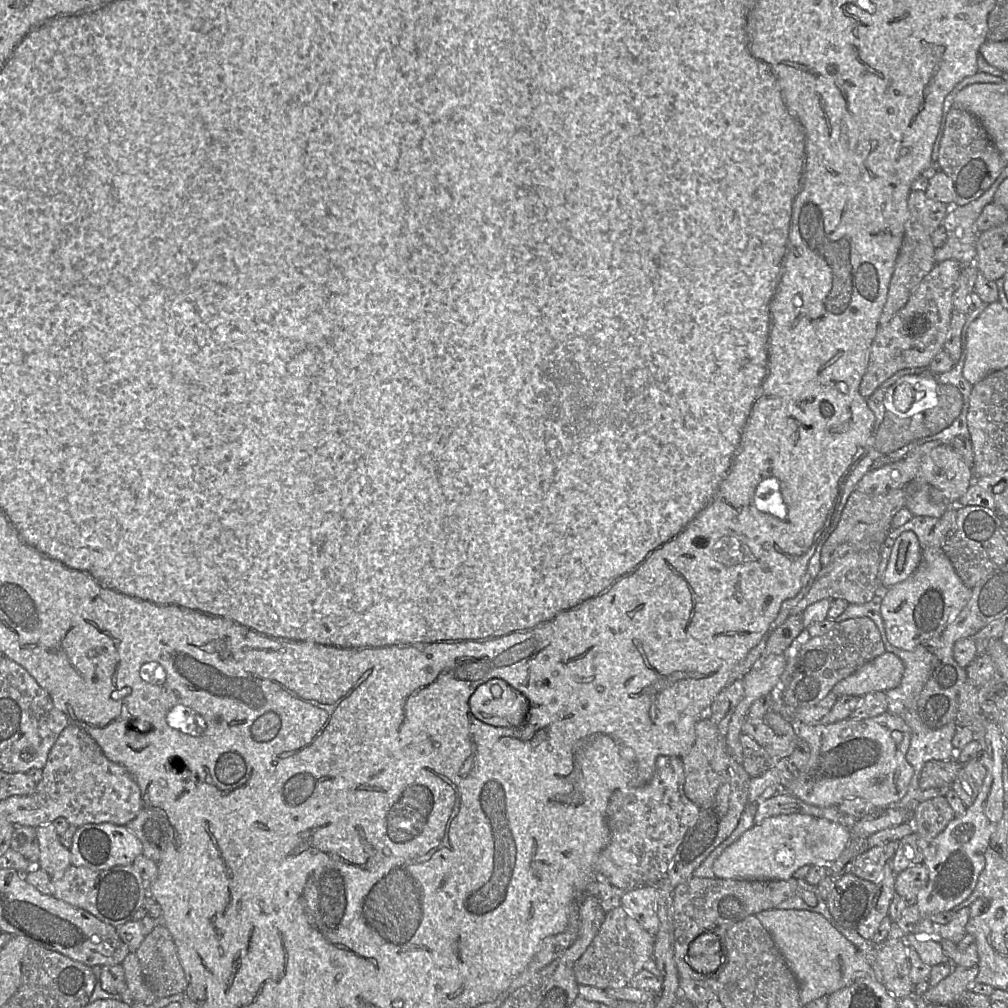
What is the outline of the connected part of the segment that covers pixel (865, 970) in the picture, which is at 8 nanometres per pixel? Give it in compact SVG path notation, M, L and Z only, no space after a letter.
M773 908L757 913L756 917L769 932L790 970L797 978L800 986L800 1002L803 1007L822 996L829 996L850 986L859 978L875 977L875 965L821 914L809 910Z

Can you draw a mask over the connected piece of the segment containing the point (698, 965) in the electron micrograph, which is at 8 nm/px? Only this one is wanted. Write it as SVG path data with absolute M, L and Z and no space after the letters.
M705 932L697 936L688 949L689 964L696 972L709 974L716 971L721 961L721 944L718 936Z

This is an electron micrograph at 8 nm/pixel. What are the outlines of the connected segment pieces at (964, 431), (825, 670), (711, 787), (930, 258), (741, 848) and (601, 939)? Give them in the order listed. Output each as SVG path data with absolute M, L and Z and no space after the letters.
M982 301L979 308L967 314L967 322L965 322L967 326L962 330L962 353L951 370L942 374L934 374L928 367L900 370L882 383L866 399L870 410L875 415L870 444L865 455L843 480L840 502L833 514L831 524L822 535L813 555L821 551L826 540L836 528L850 494L866 473L903 459L910 450L926 442L938 441L940 444L951 444L957 436L970 438L967 414L973 385L964 378L962 370L966 358L968 327L979 317L986 305L989 304Z
M850 618L836 623L826 634L811 637L802 647L789 683L778 692L789 709L818 705L835 684L885 651L880 632L870 618Z
M703 716L695 725L695 742L690 751L682 758L684 765L684 792L688 799L699 807L711 801L719 787L729 780L729 767L732 758L726 738L717 725L707 716Z
M923 190L911 191L908 197L909 218L905 223L903 242L896 259L879 325L887 324L906 305L913 290L935 266L935 247L932 243L932 235L943 224L951 206L928 198Z
M792 813L767 817L718 856L713 872L721 879L788 880L804 865L830 865L852 838L849 827L812 815Z
M620 905L608 911L599 932L583 955L574 965L578 984L591 985L602 990L621 988L644 969L644 964L653 956L655 937L650 935L637 920Z

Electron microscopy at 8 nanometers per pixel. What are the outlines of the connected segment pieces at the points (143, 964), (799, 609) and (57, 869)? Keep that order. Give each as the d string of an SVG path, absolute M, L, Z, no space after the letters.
M160 922L135 952L146 985L158 998L183 992L187 981L177 947L168 928Z
M880 550L851 552L822 567L809 592L789 610L789 615L802 613L809 605L822 599L843 599L848 604L865 604L875 596L878 588L878 566Z
M53 823L41 825L37 827L37 836L39 842L39 860L38 865L34 867L40 867L44 871L46 871L51 877L61 875L70 865L70 849L65 848L60 840L59 835L56 832L56 829Z

